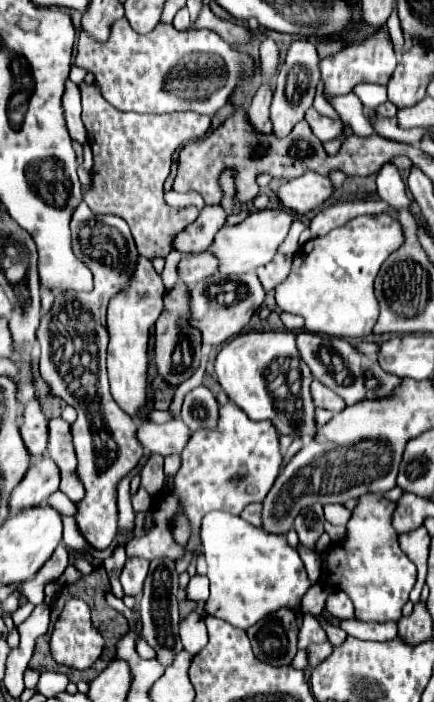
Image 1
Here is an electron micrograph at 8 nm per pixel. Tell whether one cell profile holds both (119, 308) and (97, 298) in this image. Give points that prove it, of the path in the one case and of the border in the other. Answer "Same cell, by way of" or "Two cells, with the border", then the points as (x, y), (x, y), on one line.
Two cells, with the border (107, 362), (107, 349), (110, 341), (110, 333), (107, 327), (108, 306), (112, 298), (129, 289), (130, 282), (133, 281), (134, 273), (141, 258)

